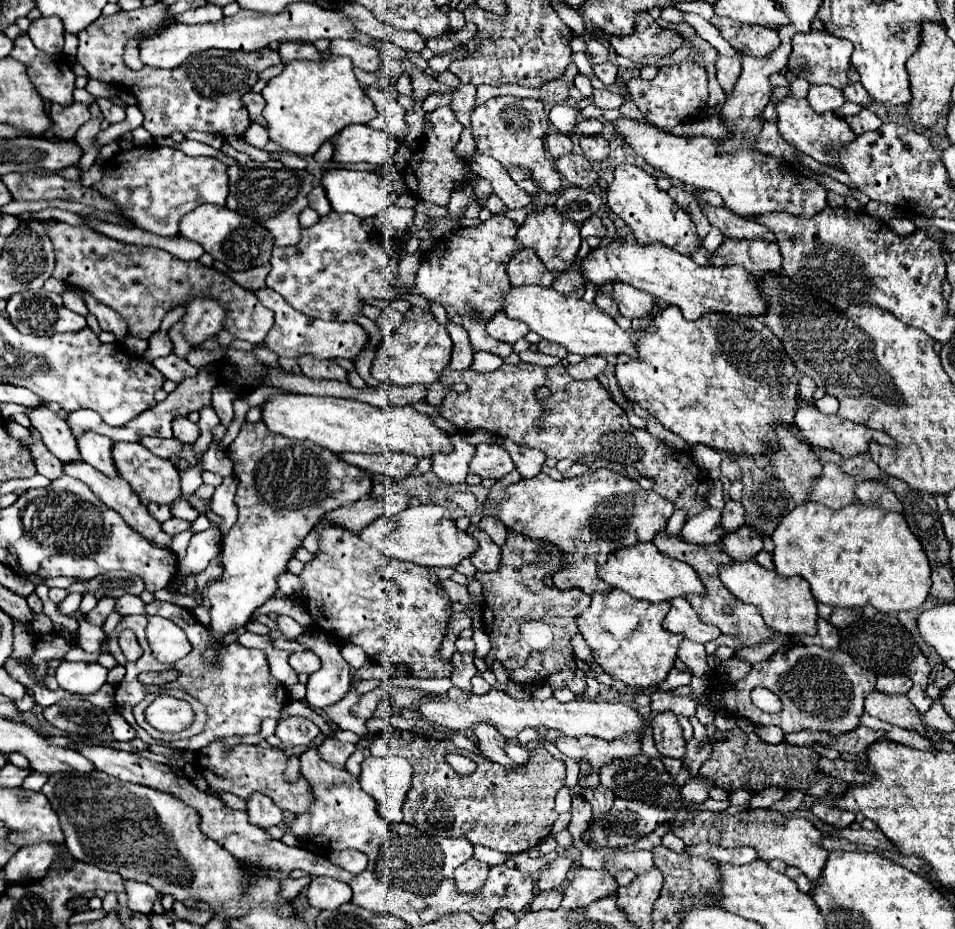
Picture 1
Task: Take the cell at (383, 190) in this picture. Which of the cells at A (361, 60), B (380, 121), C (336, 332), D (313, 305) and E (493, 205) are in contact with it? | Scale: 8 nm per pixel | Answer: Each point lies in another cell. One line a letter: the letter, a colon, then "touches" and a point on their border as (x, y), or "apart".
A: apart
B: apart
C: apart
D: touches (347, 212)
E: apart

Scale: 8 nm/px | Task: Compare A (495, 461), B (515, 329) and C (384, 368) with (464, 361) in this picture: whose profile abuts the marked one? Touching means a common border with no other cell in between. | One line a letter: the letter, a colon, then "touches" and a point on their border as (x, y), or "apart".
A: apart
B: apart
C: touches (452, 345)

